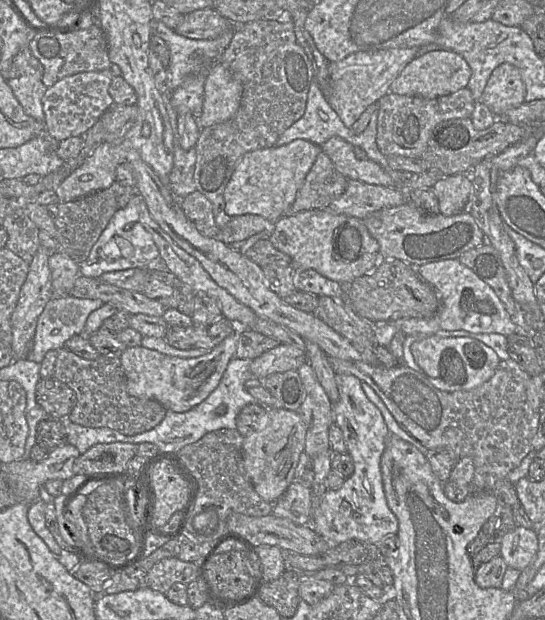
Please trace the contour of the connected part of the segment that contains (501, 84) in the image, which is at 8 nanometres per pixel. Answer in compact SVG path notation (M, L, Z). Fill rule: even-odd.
M503 63L492 71L481 101L499 119L508 110L522 105L525 96L526 88L518 68L510 63Z

